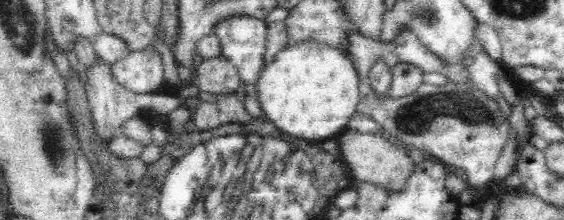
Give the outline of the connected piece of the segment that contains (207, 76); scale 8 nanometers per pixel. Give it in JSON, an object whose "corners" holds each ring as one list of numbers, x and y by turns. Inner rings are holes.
{"corners":[[223,55,203,58,197,71,197,86,199,91,208,91,213,94,227,95,236,92,241,85,241,76,233,63]]}

